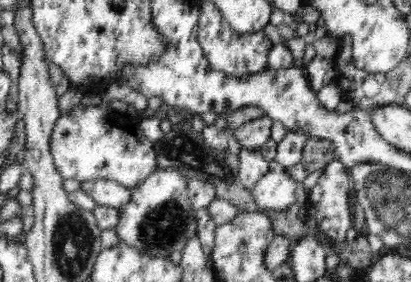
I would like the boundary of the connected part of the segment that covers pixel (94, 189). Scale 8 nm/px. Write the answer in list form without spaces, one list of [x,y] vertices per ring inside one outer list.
[[[95,178],[81,182],[82,192],[94,200],[96,205],[121,209],[129,202],[132,189],[124,188],[113,180]]]

